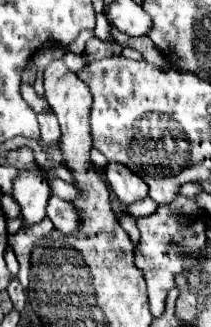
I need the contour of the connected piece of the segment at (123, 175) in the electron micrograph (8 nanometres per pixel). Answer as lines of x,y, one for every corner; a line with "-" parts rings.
108,163
108,167
102,173
104,173
108,185
112,187
112,191
116,193
116,197
124,205
132,205
132,203
148,197
146,183
142,183
142,179
138,175
134,175
126,165

